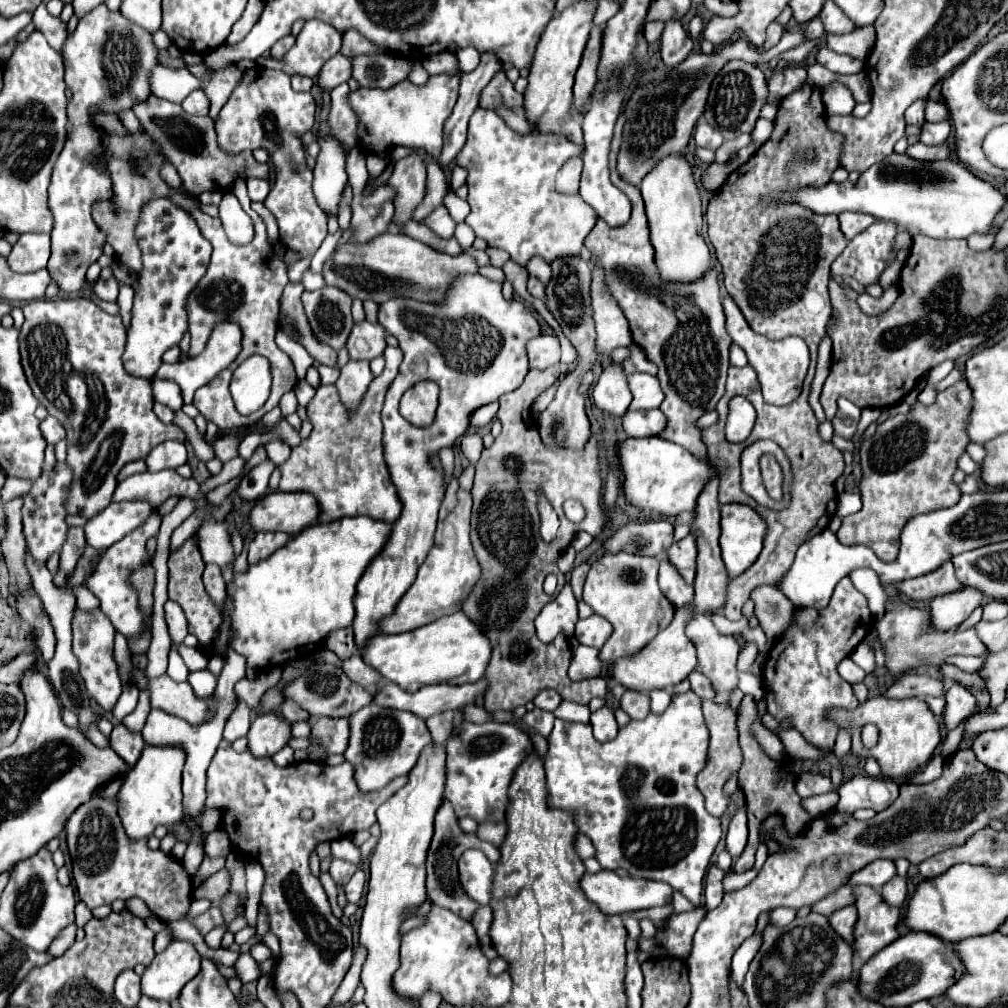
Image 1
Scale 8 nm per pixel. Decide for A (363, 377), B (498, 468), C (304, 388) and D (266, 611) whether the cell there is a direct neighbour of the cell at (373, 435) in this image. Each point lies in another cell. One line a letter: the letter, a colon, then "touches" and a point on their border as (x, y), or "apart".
A: touches (361, 398)
B: apart
C: touches (311, 398)
D: touches (356, 515)

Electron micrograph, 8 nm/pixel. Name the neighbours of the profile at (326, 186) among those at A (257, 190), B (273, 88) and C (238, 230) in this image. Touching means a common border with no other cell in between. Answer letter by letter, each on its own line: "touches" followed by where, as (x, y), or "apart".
A: apart
B: touches (314, 195)
C: apart

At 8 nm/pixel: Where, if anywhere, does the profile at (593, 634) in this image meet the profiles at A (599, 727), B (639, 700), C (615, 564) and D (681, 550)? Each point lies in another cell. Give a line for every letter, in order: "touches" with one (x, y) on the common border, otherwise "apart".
A: apart
B: apart
C: touches (611, 628)
D: apart

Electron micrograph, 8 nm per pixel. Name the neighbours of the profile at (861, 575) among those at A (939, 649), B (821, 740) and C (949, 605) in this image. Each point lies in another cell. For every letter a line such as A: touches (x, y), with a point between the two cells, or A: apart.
A: touches (884, 613)
B: touches (864, 596)
C: apart

